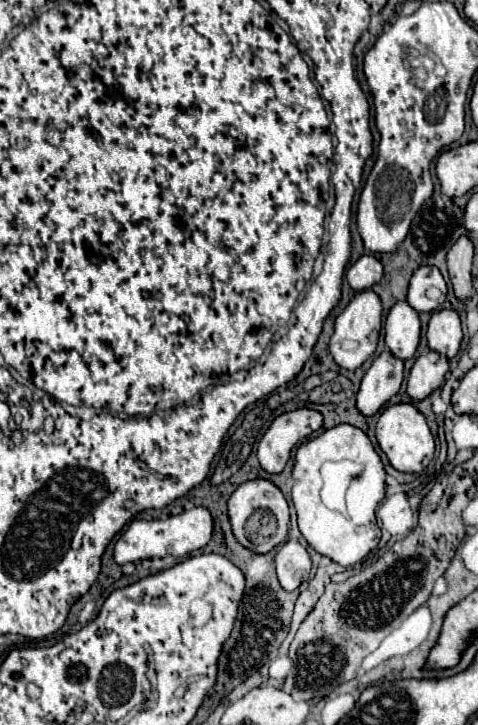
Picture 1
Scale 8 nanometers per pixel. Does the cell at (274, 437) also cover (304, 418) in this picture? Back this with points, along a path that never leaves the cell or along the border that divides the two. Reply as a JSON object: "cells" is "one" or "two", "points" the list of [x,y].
{"cells":"one","points":[[289,430]]}

